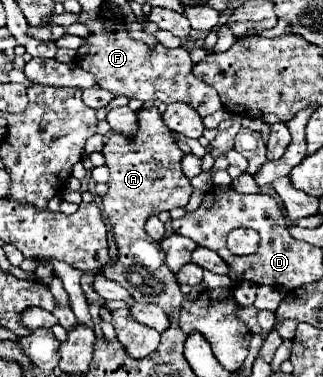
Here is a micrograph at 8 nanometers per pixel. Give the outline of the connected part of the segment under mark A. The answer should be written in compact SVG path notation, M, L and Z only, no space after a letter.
M157 107L137 109L137 133L133 137L111 133L103 155L109 167L109 193L103 197L103 207L113 227L113 239L117 243L117 259L113 265L103 269L103 275L121 287L125 287L135 301L159 305L171 319L170 326L160 334L167 343L179 343L179 309L183 293L179 289L175 273L165 265L163 249L145 233L145 221L151 215L169 211L175 207L185 207L193 187L181 171L183 151L177 147L175 137L163 125Z

